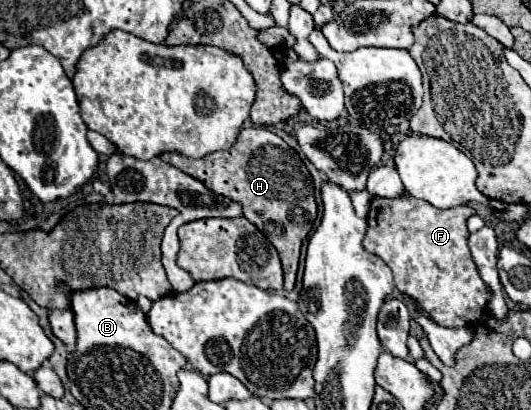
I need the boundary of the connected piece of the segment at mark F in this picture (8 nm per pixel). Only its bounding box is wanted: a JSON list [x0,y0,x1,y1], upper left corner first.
[364,197,492,327]

